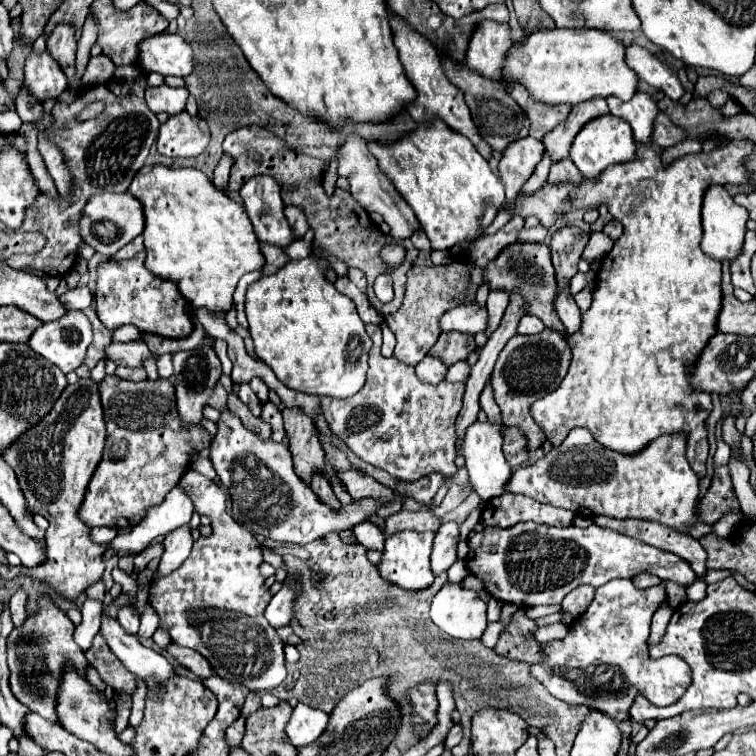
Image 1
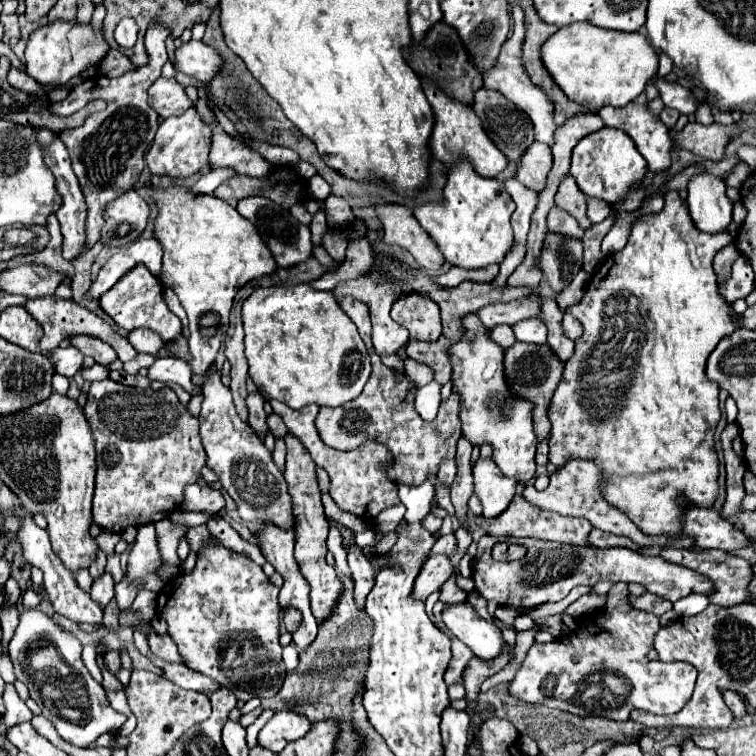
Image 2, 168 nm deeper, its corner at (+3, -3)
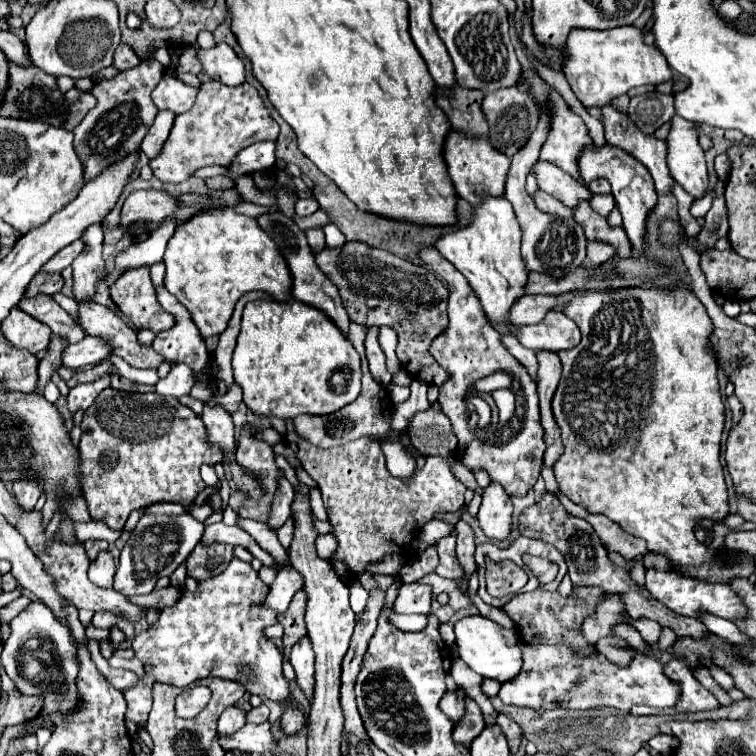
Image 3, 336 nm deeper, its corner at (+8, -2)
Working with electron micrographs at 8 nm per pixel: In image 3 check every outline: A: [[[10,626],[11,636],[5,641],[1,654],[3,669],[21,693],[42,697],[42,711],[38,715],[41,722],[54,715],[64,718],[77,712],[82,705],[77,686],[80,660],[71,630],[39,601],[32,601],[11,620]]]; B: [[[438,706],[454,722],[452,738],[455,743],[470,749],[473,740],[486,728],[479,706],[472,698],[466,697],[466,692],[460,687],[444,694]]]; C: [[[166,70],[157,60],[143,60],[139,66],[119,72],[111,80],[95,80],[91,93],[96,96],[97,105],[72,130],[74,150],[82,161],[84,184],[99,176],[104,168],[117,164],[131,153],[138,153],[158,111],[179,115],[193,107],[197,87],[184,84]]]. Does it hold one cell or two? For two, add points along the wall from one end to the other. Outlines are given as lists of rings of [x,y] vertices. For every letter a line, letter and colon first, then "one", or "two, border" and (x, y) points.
A: one
B: two, border (466, 697), (463, 700), (465, 704), (464, 712), (456, 725)
C: two, border (165, 72), (149, 95), (158, 110)

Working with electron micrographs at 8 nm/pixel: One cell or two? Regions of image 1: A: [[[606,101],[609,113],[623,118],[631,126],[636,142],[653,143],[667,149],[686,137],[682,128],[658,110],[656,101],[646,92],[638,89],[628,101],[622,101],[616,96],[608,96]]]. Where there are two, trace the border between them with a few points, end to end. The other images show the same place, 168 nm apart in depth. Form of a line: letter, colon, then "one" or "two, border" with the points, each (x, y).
A: two, border (660, 111), (655, 115), (651, 126), (650, 142)

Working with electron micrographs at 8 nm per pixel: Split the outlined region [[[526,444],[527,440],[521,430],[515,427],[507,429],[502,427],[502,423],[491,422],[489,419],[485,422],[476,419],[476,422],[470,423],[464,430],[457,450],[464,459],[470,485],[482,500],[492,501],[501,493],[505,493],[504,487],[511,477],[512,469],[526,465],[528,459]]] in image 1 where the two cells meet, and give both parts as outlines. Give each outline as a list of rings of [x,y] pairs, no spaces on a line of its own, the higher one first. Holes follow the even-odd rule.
[[[476,419],[476,422],[470,423],[470,426],[464,430],[461,435],[460,446],[457,447],[460,456],[464,459],[470,485],[482,500],[492,501],[501,493],[505,493],[505,484],[511,477],[511,466],[503,454],[501,428],[502,423],[491,422],[489,419],[481,422],[481,420]]]
[[[501,428],[503,433],[503,454],[511,469],[517,469],[526,465],[528,459],[527,440],[521,430],[513,428]]]

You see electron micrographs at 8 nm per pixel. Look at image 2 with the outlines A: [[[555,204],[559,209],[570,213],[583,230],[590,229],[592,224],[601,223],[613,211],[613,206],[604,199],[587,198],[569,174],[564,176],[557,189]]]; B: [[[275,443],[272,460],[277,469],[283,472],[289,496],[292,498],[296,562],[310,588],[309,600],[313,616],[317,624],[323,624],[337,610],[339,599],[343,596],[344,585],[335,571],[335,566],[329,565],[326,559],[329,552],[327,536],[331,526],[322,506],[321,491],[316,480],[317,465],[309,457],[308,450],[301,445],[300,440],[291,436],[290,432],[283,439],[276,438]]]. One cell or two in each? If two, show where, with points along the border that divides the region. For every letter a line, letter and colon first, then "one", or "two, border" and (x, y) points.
A: two, border (587, 198), (586, 213), (593, 223)
B: two, border (283, 439), (286, 447), (283, 472)

